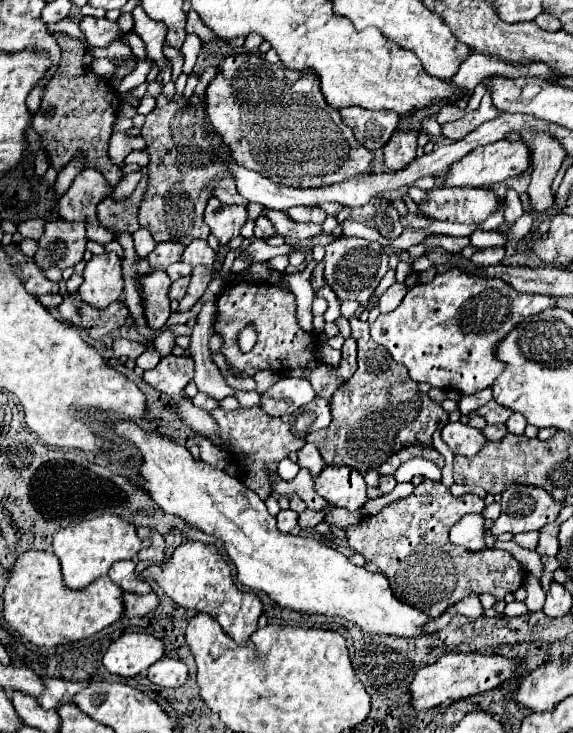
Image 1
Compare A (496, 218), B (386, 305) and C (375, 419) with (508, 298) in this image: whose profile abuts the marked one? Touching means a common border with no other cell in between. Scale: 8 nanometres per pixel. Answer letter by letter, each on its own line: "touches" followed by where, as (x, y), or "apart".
A: apart
B: touches (398, 304)
C: touches (391, 355)

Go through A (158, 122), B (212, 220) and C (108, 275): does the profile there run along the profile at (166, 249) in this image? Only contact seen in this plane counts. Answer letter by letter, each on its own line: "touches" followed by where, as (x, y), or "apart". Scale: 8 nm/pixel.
A: touches (172, 240)
B: apart
C: apart

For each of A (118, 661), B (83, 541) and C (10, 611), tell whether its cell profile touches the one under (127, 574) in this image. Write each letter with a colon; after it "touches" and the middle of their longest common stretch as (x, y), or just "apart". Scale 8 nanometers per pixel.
A: apart
B: touches (120, 560)
C: touches (126, 590)

